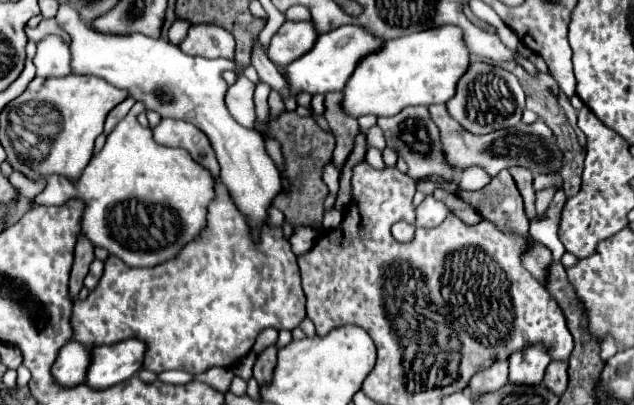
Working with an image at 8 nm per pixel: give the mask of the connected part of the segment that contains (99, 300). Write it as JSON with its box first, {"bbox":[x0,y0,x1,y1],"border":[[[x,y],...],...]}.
{"bbox":[72,118,306,374],"border":[[[162,118],[156,128],[152,128],[154,140],[164,146],[184,148],[192,154],[196,162],[212,170],[216,178],[216,200],[212,202],[208,210],[208,228],[204,230],[196,242],[190,242],[176,260],[166,262],[164,266],[154,268],[128,268],[120,258],[108,256],[104,262],[104,274],[98,282],[98,286],[88,294],[86,300],[74,300],[72,308],[72,340],[80,342],[82,346],[100,346],[104,342],[120,342],[126,338],[138,338],[146,344],[144,364],[142,368],[148,368],[156,374],[164,370],[184,370],[190,374],[206,372],[214,366],[230,368],[234,366],[242,356],[246,356],[260,330],[272,326],[276,330],[292,330],[296,328],[302,318],[306,316],[304,304],[304,292],[300,286],[300,272],[296,264],[296,256],[290,250],[290,242],[282,236],[280,228],[264,226],[260,242],[254,244],[248,226],[244,222],[244,216],[232,206],[232,200],[228,198],[228,192],[218,182],[218,162],[214,156],[214,150],[206,138],[204,132],[200,132],[196,126],[174,120],[174,118]]]}

